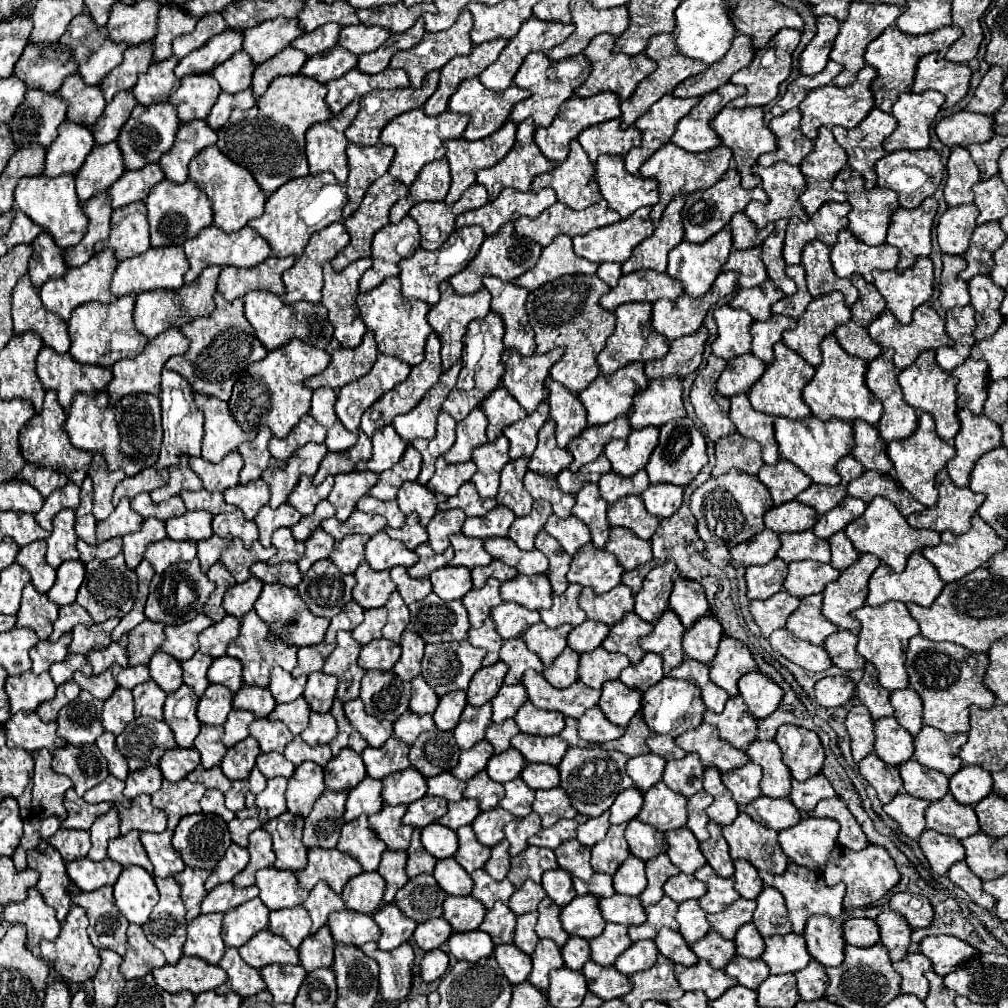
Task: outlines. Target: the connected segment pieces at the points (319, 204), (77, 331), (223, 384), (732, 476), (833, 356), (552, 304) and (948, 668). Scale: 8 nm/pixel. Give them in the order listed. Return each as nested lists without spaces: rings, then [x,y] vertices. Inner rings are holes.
[[[308,174],[286,182],[266,200],[264,214],[248,222],[272,248],[274,256],[300,256],[314,232],[320,232],[332,222],[338,222],[346,206],[346,184],[340,184],[332,174]]]
[[[122,296],[112,300],[110,304],[88,302],[76,308],[72,312],[72,318],[68,320],[68,334],[72,338],[72,346],[70,346],[72,358],[82,364],[96,364],[110,368],[118,360],[138,356],[148,344],[148,338],[140,334],[132,324],[134,300],[136,296]]]
[[[222,294],[214,296],[216,310],[206,318],[196,318],[194,322],[180,328],[180,332],[190,340],[190,348],[184,356],[174,356],[166,362],[166,370],[174,370],[190,382],[192,392],[202,392],[218,396],[220,400],[230,398],[232,386],[238,376],[256,360],[262,360],[268,352],[262,348],[262,342],[256,338],[252,326],[244,318],[242,300],[228,302]]]
[[[730,470],[720,478],[706,480],[690,496],[690,510],[696,518],[698,536],[704,542],[724,544],[728,548],[744,540],[750,540],[752,536],[762,532],[766,528],[762,522],[762,516],[770,508],[772,508],[772,498],[768,488],[756,476],[738,472],[738,470]]]
[[[828,334],[822,340],[820,350],[822,350],[822,364],[816,368],[814,378],[802,390],[802,400],[810,406],[812,414],[818,416],[820,420],[830,420],[830,418],[842,418],[846,422],[864,420],[876,426],[882,416],[882,404],[864,384],[866,362],[850,356],[832,334]]]
[[[562,276],[528,294],[526,310],[536,334],[536,354],[562,346],[564,356],[550,368],[550,378],[564,384],[572,394],[582,392],[598,376],[596,356],[616,328],[616,316],[600,308],[598,300],[610,288],[598,276]]]
[[[914,636],[908,644],[906,652],[906,672],[910,678],[910,686],[918,692],[922,704],[924,704],[924,724],[934,726],[946,734],[967,733],[968,728],[968,706],[976,704],[978,708],[992,708],[994,694],[982,684],[982,676],[988,668],[988,656],[986,654],[974,654],[968,648],[954,644],[954,642],[934,642],[926,640],[924,636]]]

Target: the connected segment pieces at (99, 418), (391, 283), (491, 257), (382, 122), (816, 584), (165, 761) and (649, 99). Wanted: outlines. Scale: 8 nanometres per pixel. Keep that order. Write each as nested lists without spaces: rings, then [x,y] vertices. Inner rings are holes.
[[[100,392],[94,398],[78,394],[70,406],[64,430],[68,432],[72,446],[88,452],[98,452],[104,456],[110,470],[120,468],[126,476],[134,476],[140,470],[154,466],[158,460],[162,444],[160,400],[152,394],[130,394],[110,406],[106,392]]]
[[[396,276],[384,280],[382,286],[376,286],[370,292],[358,294],[356,304],[360,308],[360,318],[374,332],[378,352],[400,358],[408,366],[416,366],[424,358],[424,344],[432,328],[426,320],[430,306],[422,300],[406,300],[400,296],[400,280]]]
[[[508,222],[504,224],[496,236],[490,236],[484,240],[484,244],[480,246],[476,258],[462,270],[458,272],[456,276],[452,276],[448,282],[452,284],[454,292],[464,296],[464,294],[472,294],[472,292],[478,292],[482,288],[482,278],[484,276],[496,276],[504,282],[512,282],[514,278],[522,276],[524,272],[528,272],[530,268],[534,268],[536,260],[540,258],[540,252],[542,252],[542,246],[532,242],[530,238],[518,238],[514,234],[514,224]]]
[[[434,70],[430,72],[426,78],[424,78],[424,84],[422,88],[402,88],[396,90],[382,90],[374,91],[366,94],[361,98],[361,108],[358,112],[358,116],[354,118],[354,122],[346,128],[346,138],[348,142],[354,142],[358,146],[374,146],[378,144],[378,136],[382,132],[382,128],[394,118],[394,116],[400,116],[404,112],[410,112],[410,110],[416,110],[416,108],[422,108],[424,102],[428,100],[430,94],[434,94],[436,86],[438,86],[438,76],[440,72]]]
[[[802,560],[792,562],[788,566],[788,576],[784,580],[784,588],[788,594],[804,598],[810,594],[818,594],[824,590],[826,584],[834,582],[840,576],[836,568],[830,564],[814,562],[814,560]]]
[[[174,748],[170,752],[166,752],[160,758],[160,770],[164,780],[168,782],[180,782],[188,776],[190,770],[194,770],[200,764],[200,754],[196,748]]]
[[[656,34],[656,36],[652,36],[650,42],[648,42],[648,48],[644,50],[644,54],[646,54],[650,60],[656,62],[656,70],[654,70],[648,78],[644,78],[644,80],[640,82],[640,86],[636,88],[636,92],[634,92],[628,100],[624,100],[624,102],[620,104],[620,110],[622,110],[622,128],[630,128],[656,100],[660,100],[664,94],[672,94],[672,90],[674,90],[680,82],[684,82],[686,78],[696,76],[696,74],[700,74],[700,72],[704,72],[704,70],[708,68],[706,64],[700,64],[698,60],[680,56],[680,54],[676,52],[676,48],[674,48],[674,36],[672,36],[672,34]]]

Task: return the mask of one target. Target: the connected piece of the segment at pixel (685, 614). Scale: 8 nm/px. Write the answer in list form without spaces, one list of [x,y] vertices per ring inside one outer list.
[[[676,576],[674,590],[670,596],[670,610],[678,614],[678,618],[686,630],[690,626],[694,626],[696,620],[700,620],[702,616],[708,614],[708,600],[704,596],[702,584],[698,584],[698,582],[688,584],[688,582],[694,582],[694,580]]]

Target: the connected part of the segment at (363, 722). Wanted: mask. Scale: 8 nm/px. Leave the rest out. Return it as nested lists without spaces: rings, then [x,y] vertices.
[[[360,698],[356,700],[350,700],[344,704],[344,712],[350,720],[350,724],[362,732],[362,736],[366,738],[366,742],[374,748],[382,748],[384,742],[394,734],[392,732],[392,722],[386,722],[386,720],[378,720],[370,714],[366,714],[364,710],[364,704]]]

